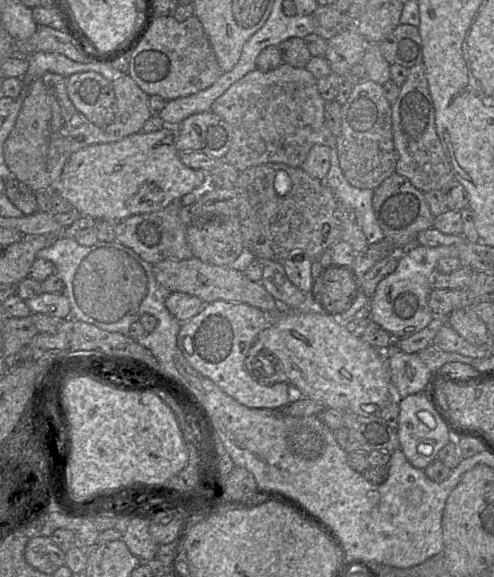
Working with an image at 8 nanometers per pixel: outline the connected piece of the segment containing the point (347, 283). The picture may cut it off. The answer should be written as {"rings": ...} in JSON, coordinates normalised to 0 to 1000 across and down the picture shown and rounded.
{"rings":[[[680,461],[638,485],[634,503],[666,537],[682,541],[704,534],[721,496],[721,482],[709,471]]]}

